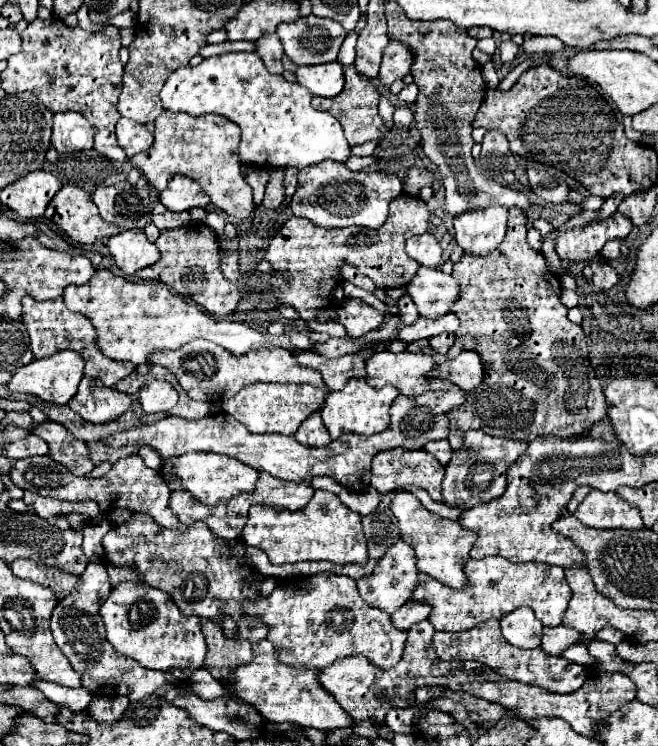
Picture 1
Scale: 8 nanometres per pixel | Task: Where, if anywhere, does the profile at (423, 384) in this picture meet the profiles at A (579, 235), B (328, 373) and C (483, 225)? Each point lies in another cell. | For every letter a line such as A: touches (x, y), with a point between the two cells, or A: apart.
A: apart
B: touches (364, 368)
C: apart

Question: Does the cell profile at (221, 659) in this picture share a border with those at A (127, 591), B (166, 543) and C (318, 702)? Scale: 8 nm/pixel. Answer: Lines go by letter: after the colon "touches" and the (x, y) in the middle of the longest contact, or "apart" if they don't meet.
A: touches (205, 654)
B: touches (212, 620)
C: touches (242, 664)

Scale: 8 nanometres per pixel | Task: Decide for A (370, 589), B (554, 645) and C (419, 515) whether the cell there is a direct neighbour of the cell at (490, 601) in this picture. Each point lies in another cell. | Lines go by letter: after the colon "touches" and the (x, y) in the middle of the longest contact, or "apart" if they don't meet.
A: touches (415, 586)
B: touches (552, 626)
C: touches (449, 585)

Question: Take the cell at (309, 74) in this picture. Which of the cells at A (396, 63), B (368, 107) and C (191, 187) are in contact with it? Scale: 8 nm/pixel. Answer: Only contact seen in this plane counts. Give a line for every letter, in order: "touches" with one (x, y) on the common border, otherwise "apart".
A: apart
B: touches (339, 92)
C: apart

